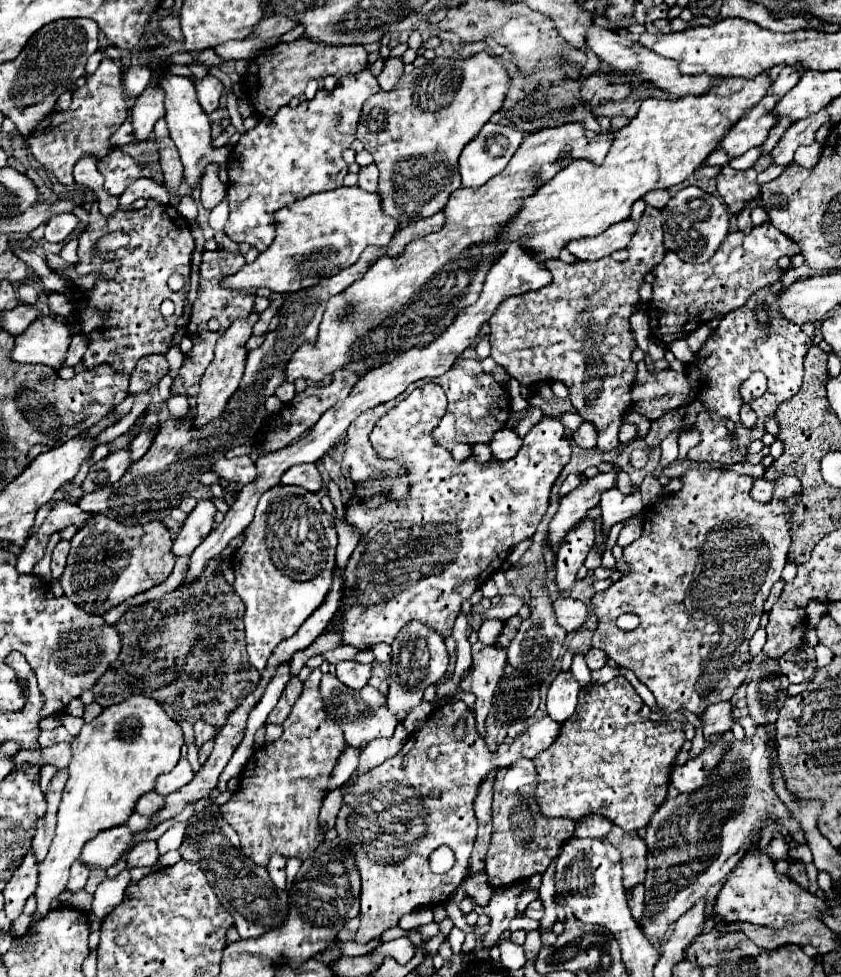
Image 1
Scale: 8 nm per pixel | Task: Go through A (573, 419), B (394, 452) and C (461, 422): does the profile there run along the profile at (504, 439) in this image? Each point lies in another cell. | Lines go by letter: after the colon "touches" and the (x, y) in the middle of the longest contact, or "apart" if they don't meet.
A: apart
B: touches (512, 456)
C: touches (495, 433)

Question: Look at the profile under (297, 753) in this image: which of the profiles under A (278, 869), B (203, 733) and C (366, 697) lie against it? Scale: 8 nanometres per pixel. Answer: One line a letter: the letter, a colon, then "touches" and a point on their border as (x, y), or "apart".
A: touches (276, 854)
B: apart
C: touches (328, 714)

